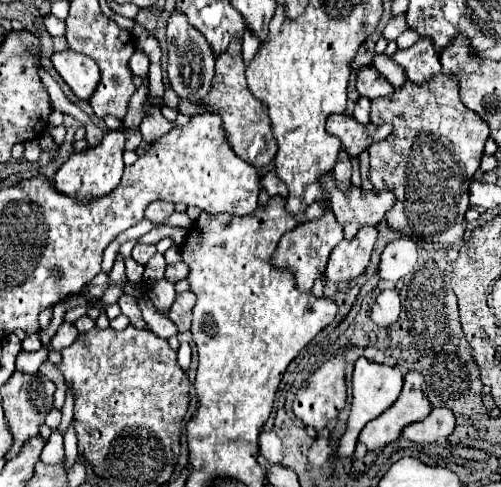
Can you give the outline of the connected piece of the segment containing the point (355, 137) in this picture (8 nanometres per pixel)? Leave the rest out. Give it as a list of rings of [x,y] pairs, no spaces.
[[[334,114],[326,122],[326,132],[336,136],[342,142],[342,150],[350,158],[358,158],[358,154],[368,150],[372,142],[388,138],[392,132],[392,126],[390,124],[384,124],[384,126],[366,124],[366,126],[362,126],[350,116]]]

